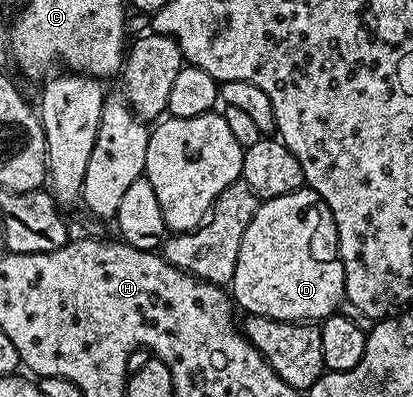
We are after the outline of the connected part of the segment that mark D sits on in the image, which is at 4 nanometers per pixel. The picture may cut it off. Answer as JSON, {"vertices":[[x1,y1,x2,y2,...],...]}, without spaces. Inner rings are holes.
{"vertices":[[306,186,298,188,293,194,281,194,281,198,273,198,272,200,264,200,259,205,257,214,253,214,253,222,249,222,249,226,245,230,245,238,241,238,241,254,237,254,237,270,233,270,233,278,229,285,230,295,233,297,234,303,240,309,244,308,244,313,252,316,264,316,270,320,294,320,296,322,322,322,328,316,332,316,337,309,344,303,345,293,345,270,343,263,339,259,339,235,337,234,337,226,333,214,329,210,326,202,319,195]]}

